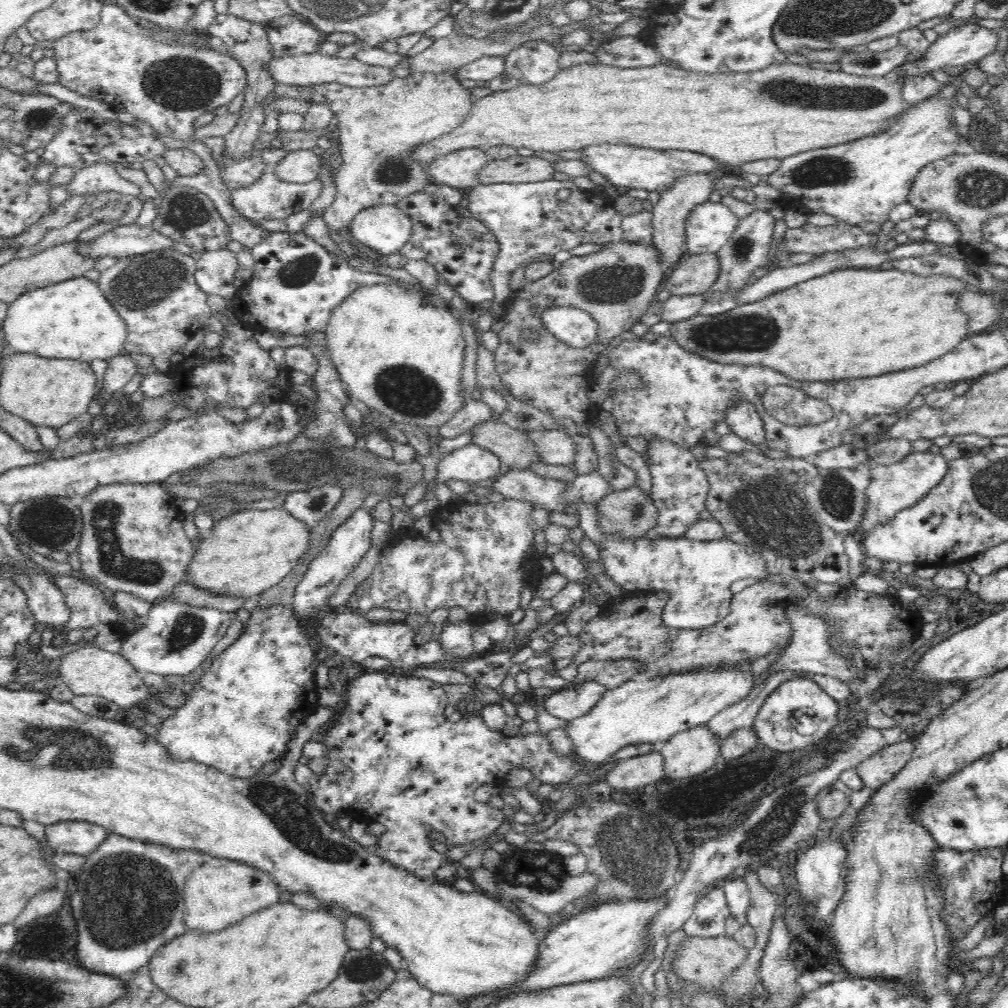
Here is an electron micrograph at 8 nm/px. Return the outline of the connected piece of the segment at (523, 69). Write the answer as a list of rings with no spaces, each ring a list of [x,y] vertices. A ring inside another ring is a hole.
[[[544,40],[526,42],[505,57],[505,74],[519,80],[519,84],[544,84],[561,70],[560,54]]]

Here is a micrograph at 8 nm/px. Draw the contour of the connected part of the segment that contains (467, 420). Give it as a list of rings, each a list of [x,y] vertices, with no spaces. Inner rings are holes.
[[[469,398],[447,423],[439,426],[439,434],[444,439],[456,438],[472,430],[478,423],[492,419],[492,413],[493,410],[483,401]]]

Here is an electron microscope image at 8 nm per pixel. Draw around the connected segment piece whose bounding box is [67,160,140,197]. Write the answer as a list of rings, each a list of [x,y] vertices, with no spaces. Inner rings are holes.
[[[100,162],[94,163],[90,166],[86,166],[76,171],[75,177],[68,183],[67,190],[71,196],[84,196],[84,194],[92,194],[92,192],[118,192],[122,195],[134,195],[140,194],[140,186],[132,183],[122,176],[118,175],[118,172],[114,168],[114,162]]]

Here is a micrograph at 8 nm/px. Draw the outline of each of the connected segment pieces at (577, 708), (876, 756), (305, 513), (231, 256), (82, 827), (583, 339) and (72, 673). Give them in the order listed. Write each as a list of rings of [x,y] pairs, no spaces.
[[[590,678],[551,694],[543,706],[552,716],[571,721],[586,715],[606,691],[605,686]]]
[[[910,741],[888,744],[882,750],[871,754],[864,762],[857,764],[857,771],[864,786],[875,790],[884,786],[910,761],[914,749],[914,744]]]
[[[318,486],[306,492],[288,493],[282,508],[304,522],[312,532],[326,518],[328,512],[340,504],[342,496],[344,492],[340,486]]]
[[[229,249],[204,251],[197,261],[196,283],[208,296],[220,295],[232,300],[240,286],[235,284],[237,254]]]
[[[80,820],[45,825],[46,842],[56,853],[88,856],[108,836],[106,828]]]
[[[550,306],[540,317],[552,335],[572,347],[584,348],[596,340],[598,324],[584,310],[572,306]]]
[[[94,643],[86,644],[62,656],[56,674],[69,686],[75,695],[102,696],[120,708],[132,708],[150,698],[142,675],[120,653],[98,648]]]

